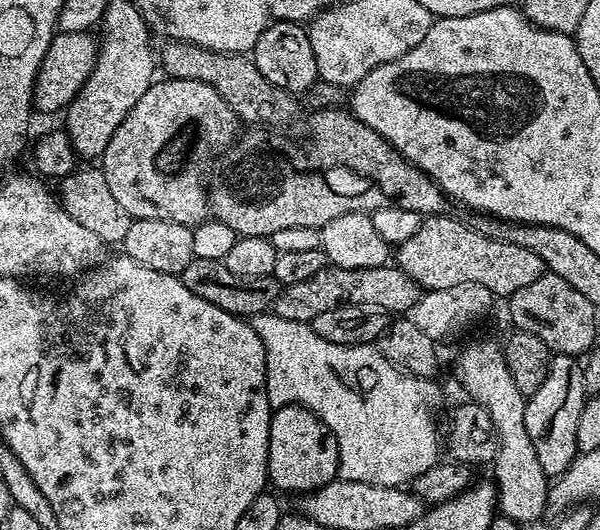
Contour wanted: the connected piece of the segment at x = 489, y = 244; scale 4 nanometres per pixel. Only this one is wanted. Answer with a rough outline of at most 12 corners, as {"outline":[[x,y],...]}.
{"outline":[[447,213],[397,244],[432,291],[472,282],[509,297],[544,274],[532,249]]}

